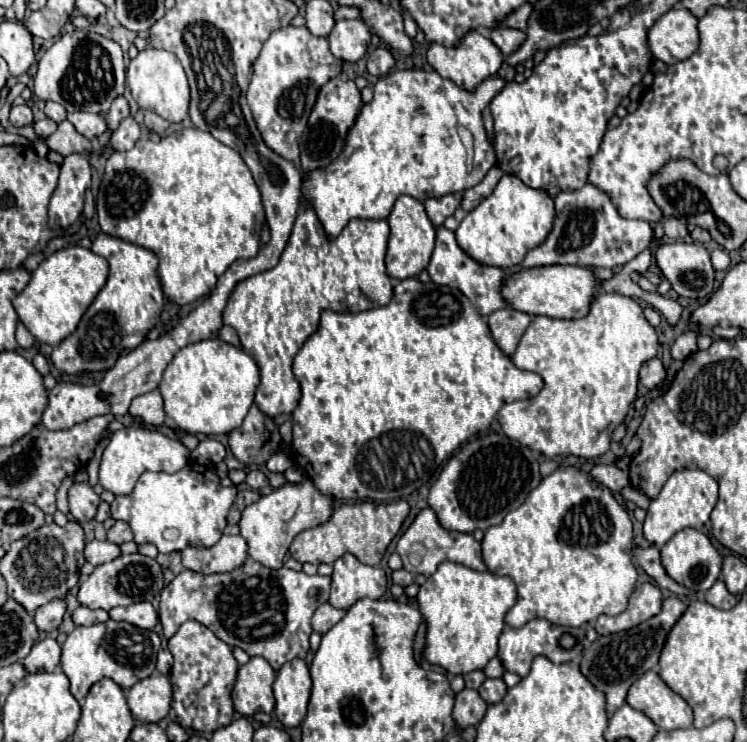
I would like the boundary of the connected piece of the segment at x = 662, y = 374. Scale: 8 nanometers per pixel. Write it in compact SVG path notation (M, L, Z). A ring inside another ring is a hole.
M652 358L652 360L642 364L642 368L640 368L640 382L648 390L652 390L658 384L662 384L664 378L666 378L666 368L664 368L664 364L658 358Z

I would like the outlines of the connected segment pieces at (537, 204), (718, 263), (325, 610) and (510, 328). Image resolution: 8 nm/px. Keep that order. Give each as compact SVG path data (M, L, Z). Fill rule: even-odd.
M506 174L494 192L466 214L456 230L456 240L460 248L476 262L486 266L512 268L522 264L526 254L546 240L552 230L554 216L554 202L548 194L544 194L544 190L532 190L524 186L520 178Z
M714 250L712 252L712 266L716 270L728 270L730 268L730 256L726 250Z
M322 604L316 612L314 612L314 616L312 616L312 628L316 630L316 632L320 632L320 634L324 634L324 632L328 632L336 622L340 622L342 618L344 618L344 610L338 610L338 608L334 608L334 606L330 606L330 604Z
M512 308L496 310L488 318L488 326L490 326L490 332L492 332L498 348L508 356L512 356L516 352L518 342L520 342L522 334L526 332L528 324L530 324L530 316L524 312L512 310Z

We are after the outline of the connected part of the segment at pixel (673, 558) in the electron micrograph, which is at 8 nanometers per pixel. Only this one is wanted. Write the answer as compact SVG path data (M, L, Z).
M684 528L680 530L672 540L668 540L662 550L662 566L666 568L668 576L674 578L678 584L696 590L696 592L706 592L720 576L722 572L722 556L718 550L712 546L710 538L694 528Z

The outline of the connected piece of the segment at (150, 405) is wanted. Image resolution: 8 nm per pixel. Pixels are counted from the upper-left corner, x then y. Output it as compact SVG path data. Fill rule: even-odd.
M152 390L148 394L142 394L138 398L132 400L130 406L130 414L138 416L142 422L152 424L152 426L160 426L164 424L164 404L162 404L162 396L158 390Z

